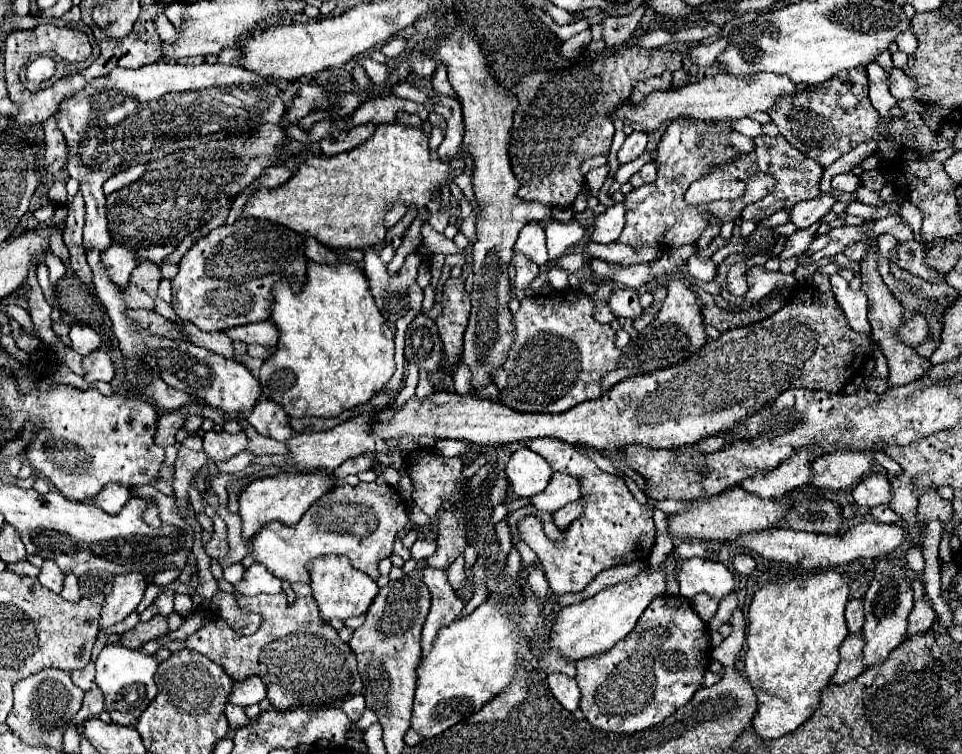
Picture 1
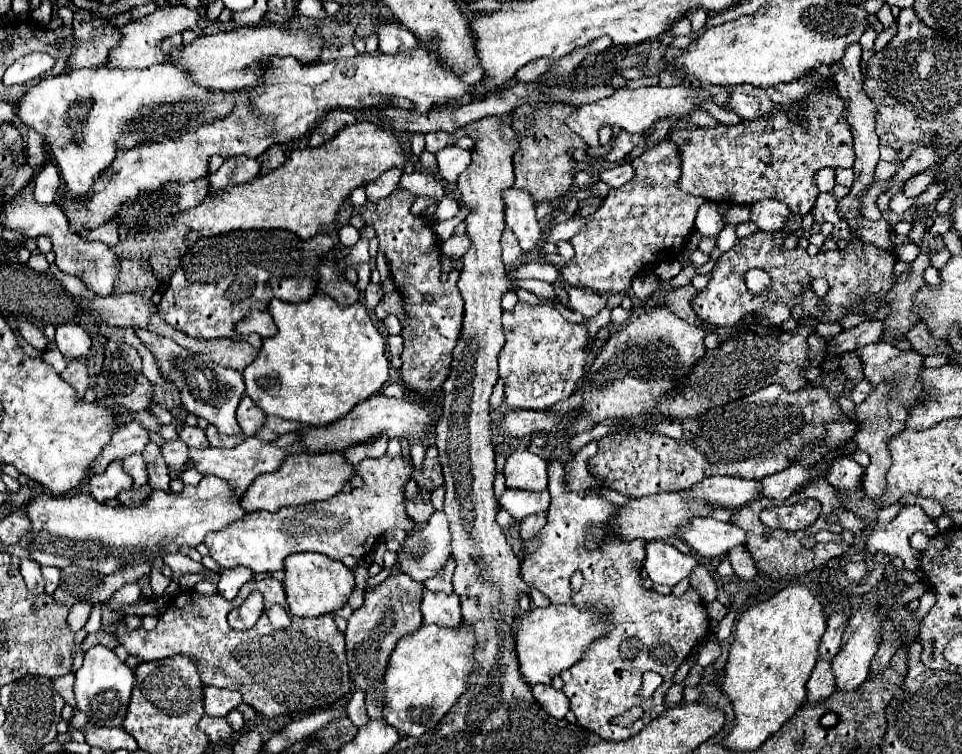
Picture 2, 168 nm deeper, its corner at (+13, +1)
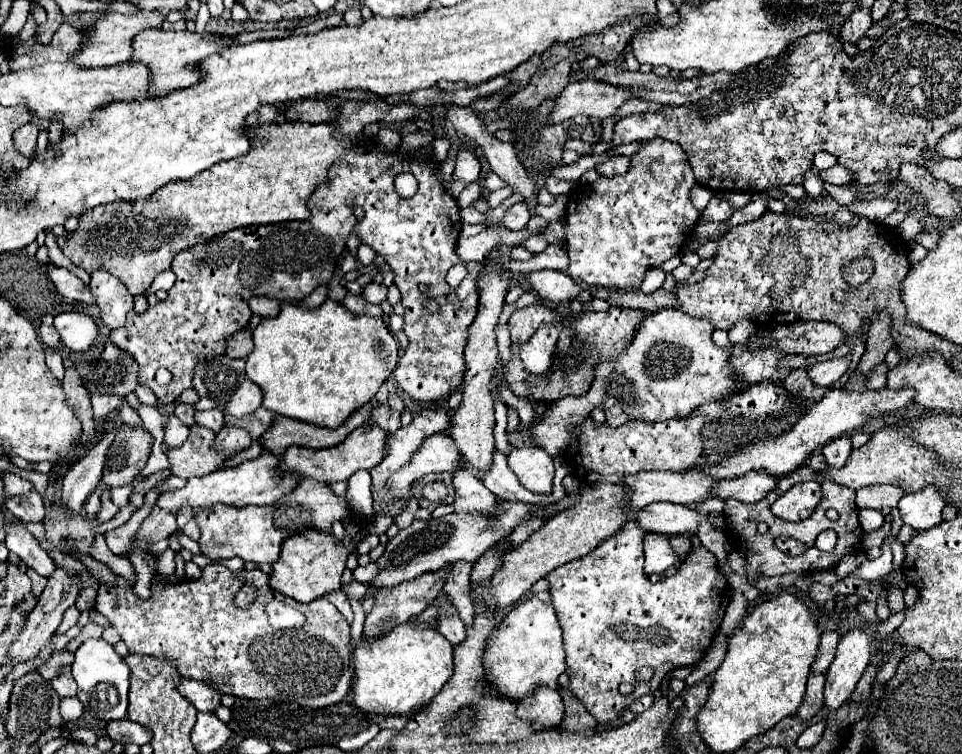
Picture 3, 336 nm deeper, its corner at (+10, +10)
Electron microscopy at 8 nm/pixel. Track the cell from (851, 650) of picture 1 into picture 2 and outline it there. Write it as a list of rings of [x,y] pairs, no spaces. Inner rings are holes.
[[[818,660],[818,664],[814,666],[814,672],[806,684],[806,690],[808,690],[808,694],[806,694],[808,704],[818,704],[836,690],[832,668],[830,668],[828,660]]]

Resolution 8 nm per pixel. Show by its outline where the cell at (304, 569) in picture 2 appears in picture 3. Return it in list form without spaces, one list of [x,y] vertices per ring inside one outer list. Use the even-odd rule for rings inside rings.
[[[307,531],[289,537],[287,541],[283,541],[281,555],[273,563],[269,585],[299,603],[311,603],[315,599],[325,597],[327,593],[341,589],[341,575],[345,571],[347,557],[349,557],[349,549],[337,539],[333,539],[331,533]]]

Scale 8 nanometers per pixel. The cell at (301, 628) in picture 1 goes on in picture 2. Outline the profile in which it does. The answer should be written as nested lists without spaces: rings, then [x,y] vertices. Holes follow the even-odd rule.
[[[274,578],[246,582],[234,600],[226,600],[220,594],[204,596],[196,590],[184,590],[158,616],[154,630],[144,630],[142,626],[130,630],[124,620],[118,620],[114,636],[140,662],[162,660],[174,654],[188,656],[196,664],[204,686],[238,690],[244,702],[266,718],[330,708],[350,690],[344,634],[336,628],[334,618],[330,614],[318,618],[292,616],[290,628],[274,630],[264,614],[246,632],[230,630],[226,624],[228,608],[240,606],[252,590],[262,592],[266,608],[272,604],[286,606],[284,588]]]

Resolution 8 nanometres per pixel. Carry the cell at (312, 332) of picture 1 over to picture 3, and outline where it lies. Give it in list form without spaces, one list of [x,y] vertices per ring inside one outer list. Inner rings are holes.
[[[331,299],[315,309],[283,301],[279,317],[263,319],[253,331],[253,341],[255,349],[247,357],[247,377],[261,387],[263,407],[277,415],[331,429],[337,429],[353,411],[375,397],[383,381],[393,373],[399,357],[397,341],[385,327],[383,319],[375,319],[365,313],[355,315]]]

